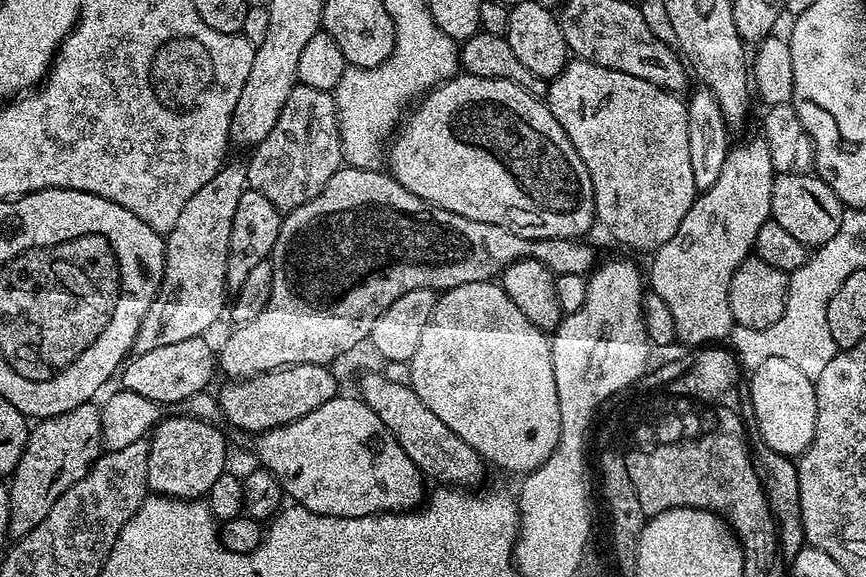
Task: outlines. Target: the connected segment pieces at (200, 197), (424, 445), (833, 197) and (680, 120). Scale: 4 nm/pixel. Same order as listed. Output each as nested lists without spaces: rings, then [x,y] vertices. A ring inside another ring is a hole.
[[[225,163],[214,174],[214,178],[210,178],[210,182],[206,182],[206,186],[202,186],[202,190],[198,190],[198,194],[190,197],[190,202],[186,202],[186,206],[182,206],[182,214],[178,214],[178,222],[174,222],[174,230],[170,230],[166,234],[164,242],[164,277],[160,283],[160,291],[156,293],[155,300],[148,308],[148,313],[142,318],[142,326],[138,326],[138,334],[132,343],[132,352],[135,354],[146,354],[146,350],[158,350],[158,346],[170,346],[174,342],[182,342],[185,338],[198,338],[208,334],[208,331],[215,326],[220,320],[220,315],[225,315],[226,300],[224,304],[224,295],[230,292],[228,283],[226,282],[226,262],[228,261],[228,251],[230,250],[230,226],[234,224],[234,210],[238,210],[238,198],[242,198],[244,189],[248,187],[248,170],[243,163],[231,164]]]
[[[368,372],[360,380],[359,399],[364,401],[382,422],[386,422],[386,430],[394,434],[398,446],[406,450],[406,458],[414,462],[414,466],[420,469],[425,477],[433,476],[440,486],[455,486],[465,490],[475,489],[484,480],[484,468],[486,462],[434,410],[429,410],[418,398],[418,394],[412,388],[411,383],[399,384],[396,380],[387,380],[380,372]]]
[[[778,172],[772,178],[772,193],[770,194],[771,219],[782,226],[782,230],[798,238],[809,249],[815,250],[821,244],[830,242],[834,234],[838,234],[838,226],[842,226],[842,218],[846,205],[840,201],[838,194],[822,182],[822,178],[815,174],[786,174]]]
[[[577,58],[569,59],[562,71],[554,77],[548,84],[548,94],[546,103],[549,110],[558,118],[558,126],[570,138],[574,150],[578,150],[578,158],[586,162],[586,170],[590,170],[590,182],[594,186],[594,202],[596,203],[596,220],[617,240],[620,244],[625,244],[628,248],[637,248],[640,252],[655,253],[656,249],[661,248],[682,226],[682,218],[690,210],[690,206],[695,202],[698,195],[694,186],[694,173],[690,167],[690,134],[686,134],[686,122],[688,121],[688,105],[675,92],[668,91],[655,85],[654,82],[648,82],[643,78],[636,78],[631,74],[624,74],[619,70],[607,69],[606,66],[595,65],[594,62],[588,62]]]

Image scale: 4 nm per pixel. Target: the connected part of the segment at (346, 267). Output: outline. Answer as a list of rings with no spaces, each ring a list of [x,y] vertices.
[[[341,166],[326,182],[326,186],[312,200],[307,200],[302,206],[298,206],[293,212],[287,213],[281,219],[280,233],[278,242],[272,247],[271,261],[274,270],[274,282],[270,286],[270,302],[266,302],[266,310],[258,314],[250,322],[233,327],[233,332],[229,334],[228,341],[218,348],[218,368],[221,373],[225,372],[232,380],[245,380],[247,376],[254,376],[257,372],[273,372],[279,368],[286,368],[290,364],[323,364],[331,365],[331,360],[336,360],[339,356],[347,354],[351,348],[356,348],[360,343],[367,341],[372,335],[374,322],[387,310],[402,294],[410,294],[410,290],[415,288],[431,288],[433,290],[447,290],[454,286],[462,286],[466,282],[482,282],[499,277],[504,269],[508,268],[515,260],[537,260],[542,262],[556,276],[562,274],[578,274],[584,276],[591,273],[594,267],[592,260],[592,248],[588,242],[573,242],[572,240],[531,240],[522,238],[506,226],[490,226],[490,222],[474,222],[470,218],[462,218],[458,214],[450,214],[450,210],[442,210],[433,204],[427,204],[418,194],[410,194],[406,186],[399,184],[390,174],[376,168],[353,168],[351,166]]]

